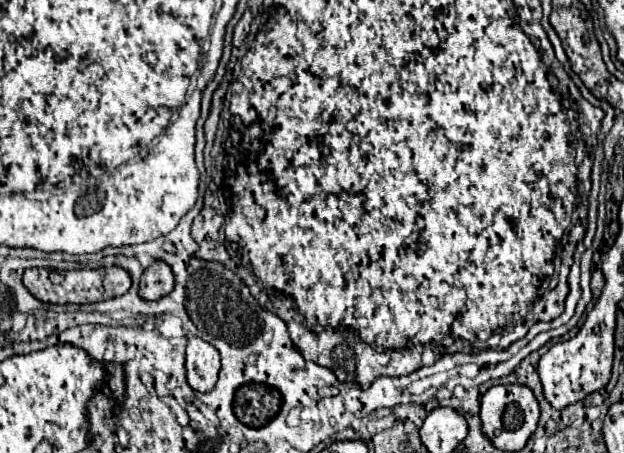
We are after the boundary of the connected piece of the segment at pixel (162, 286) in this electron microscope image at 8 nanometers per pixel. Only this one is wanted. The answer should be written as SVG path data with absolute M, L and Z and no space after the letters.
M156 260L152 266L148 266L140 278L140 296L144 300L158 300L170 294L172 288L174 288L174 272L162 260Z

